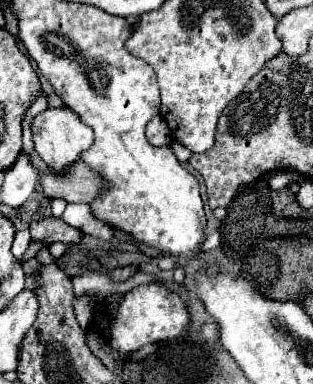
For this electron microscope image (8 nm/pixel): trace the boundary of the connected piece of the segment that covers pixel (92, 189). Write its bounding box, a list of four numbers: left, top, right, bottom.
[41,163,107,203]

